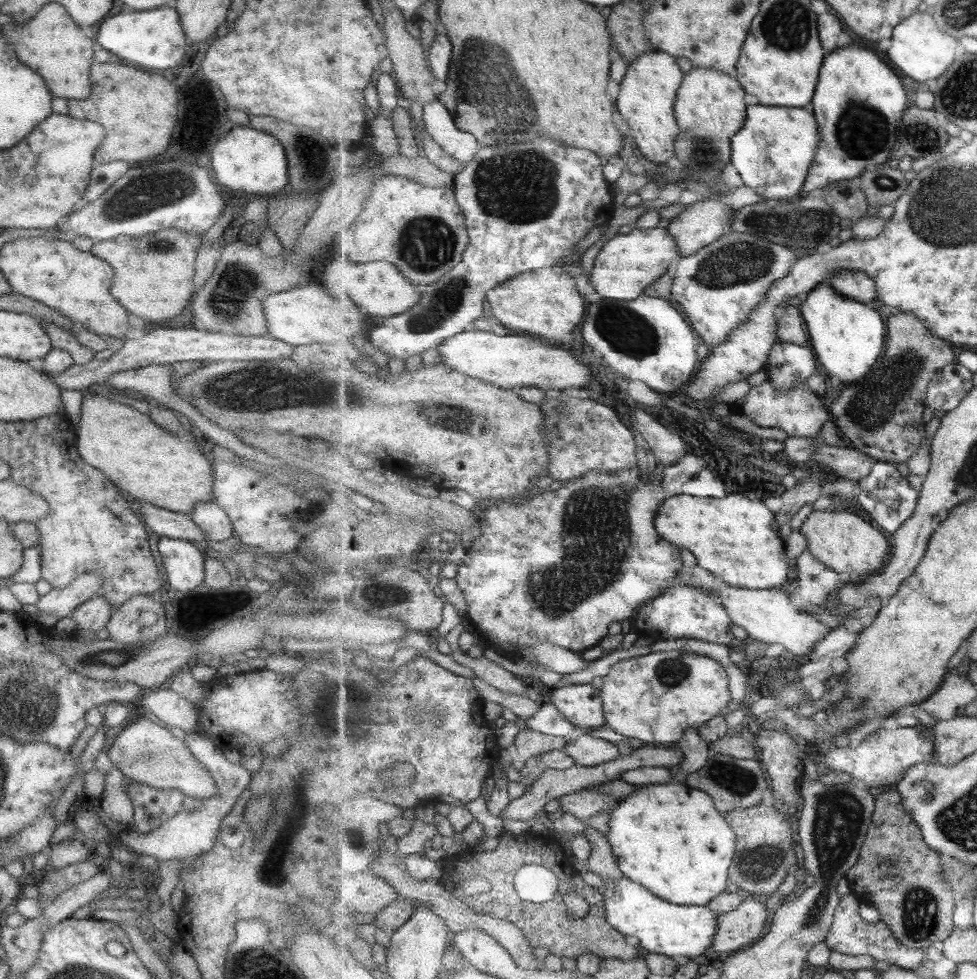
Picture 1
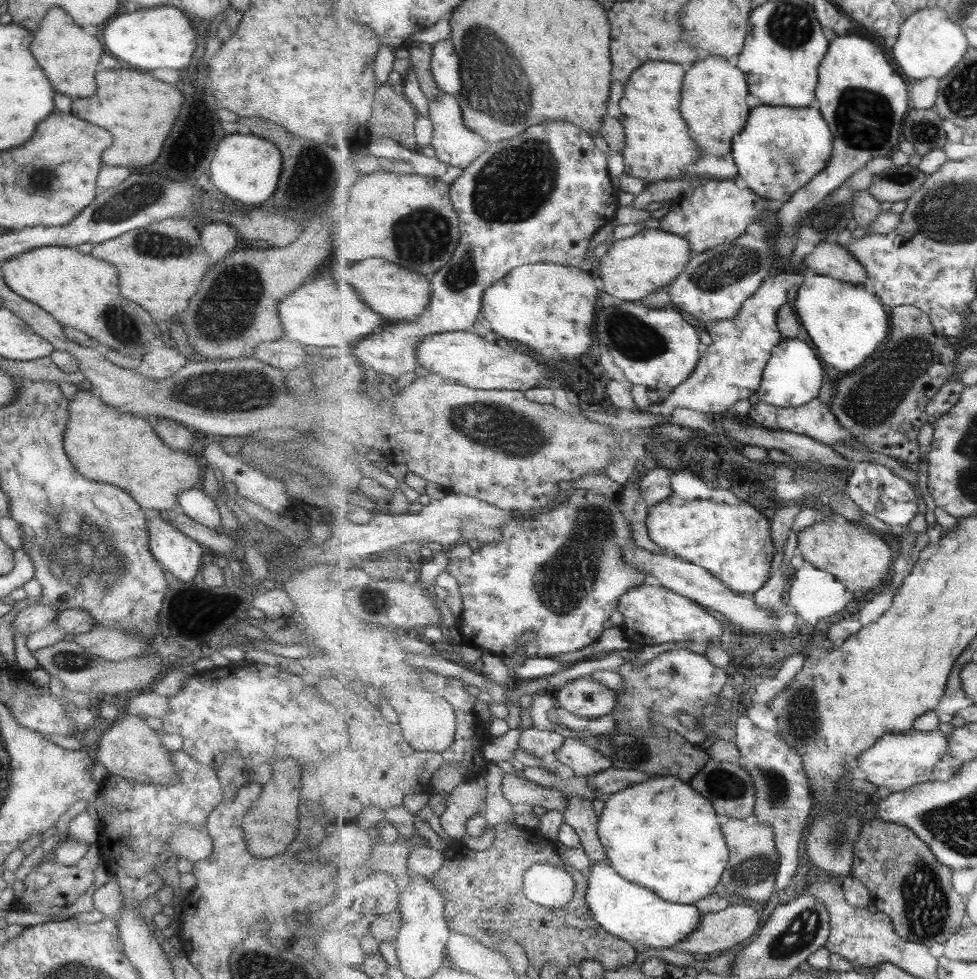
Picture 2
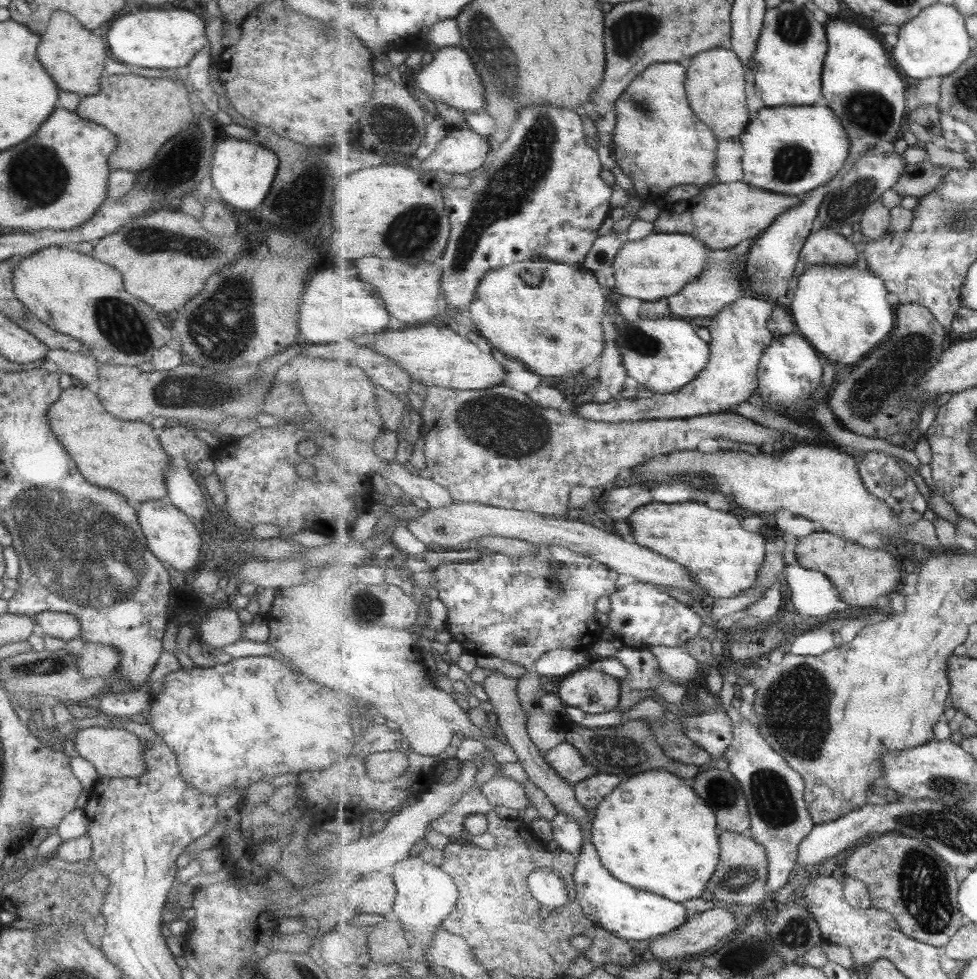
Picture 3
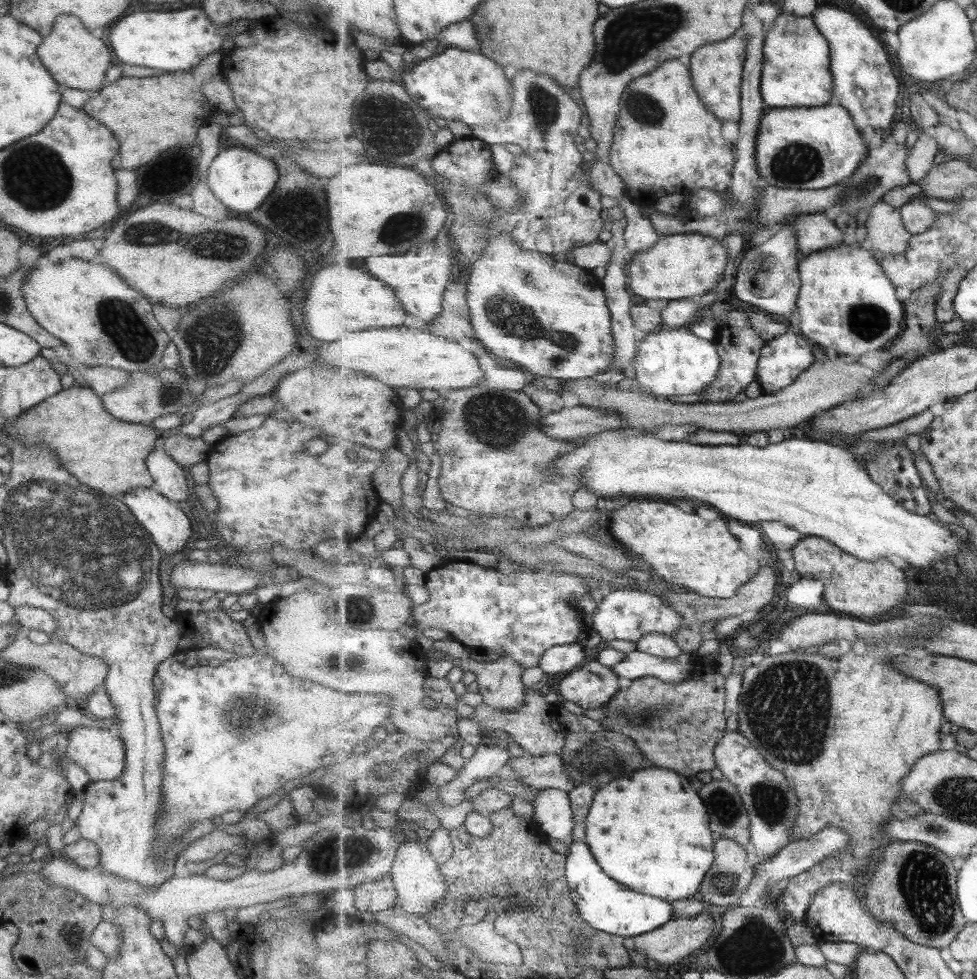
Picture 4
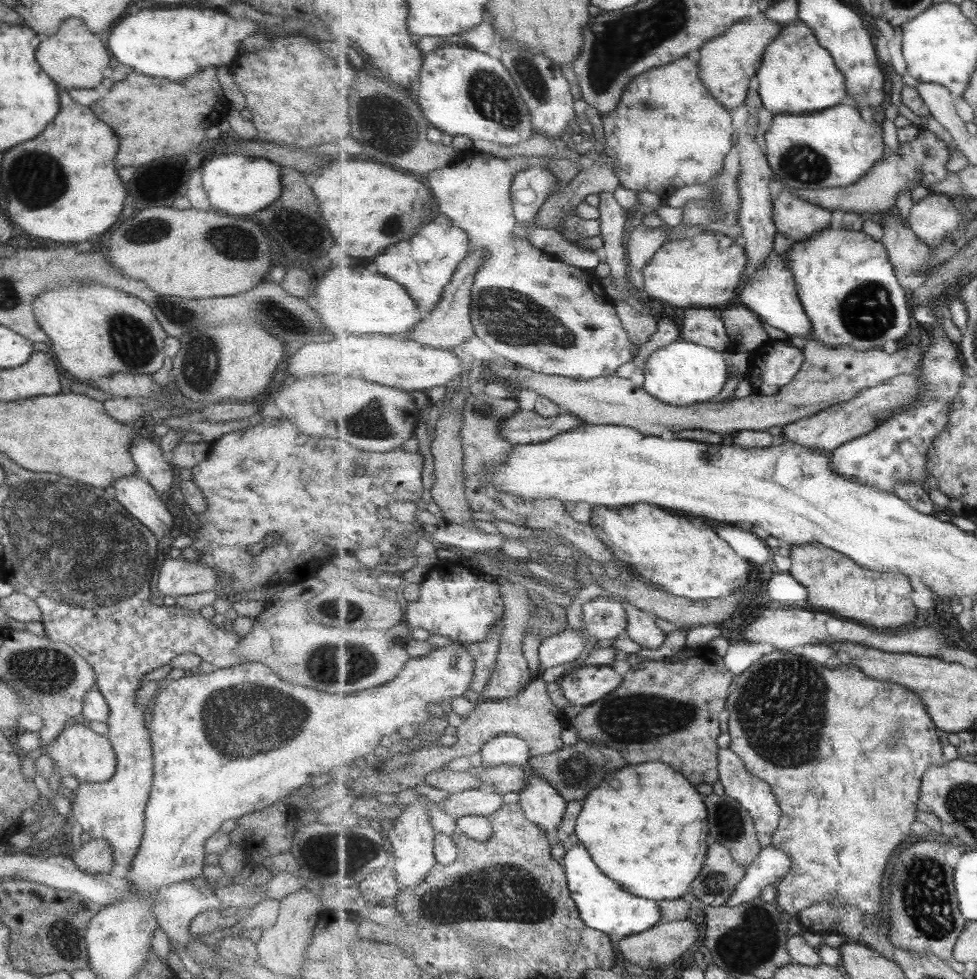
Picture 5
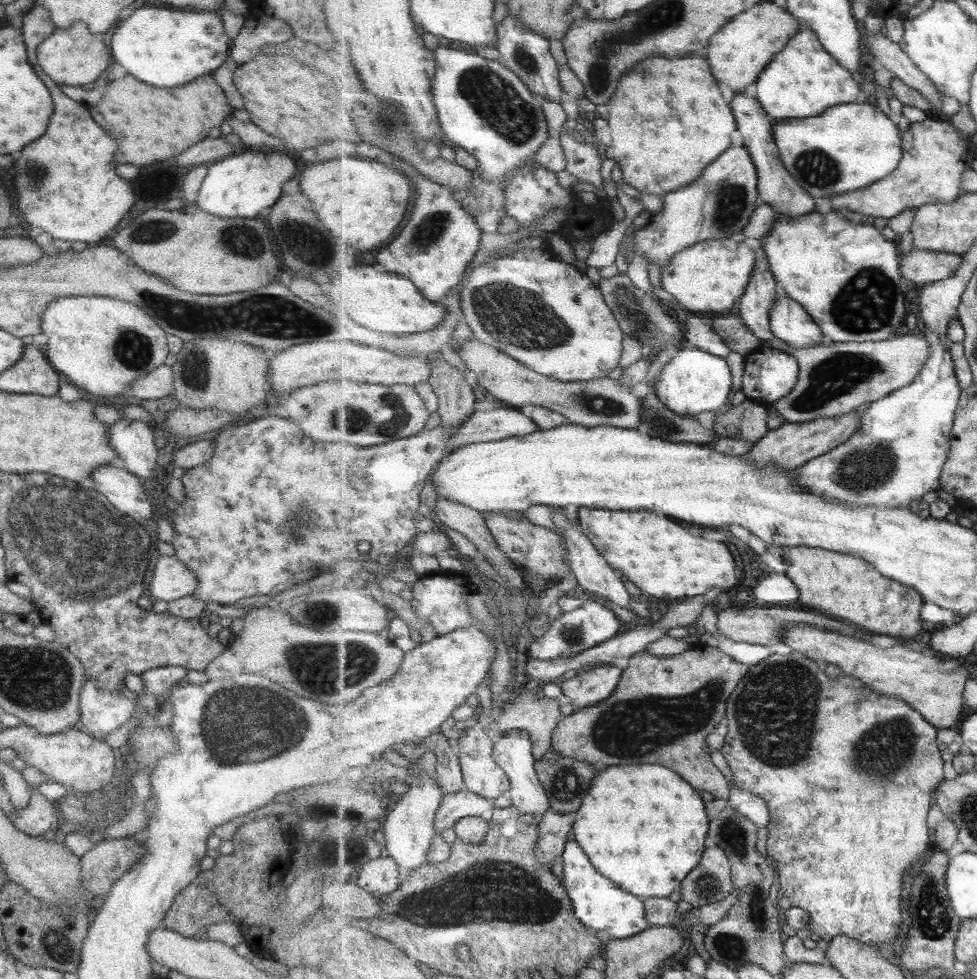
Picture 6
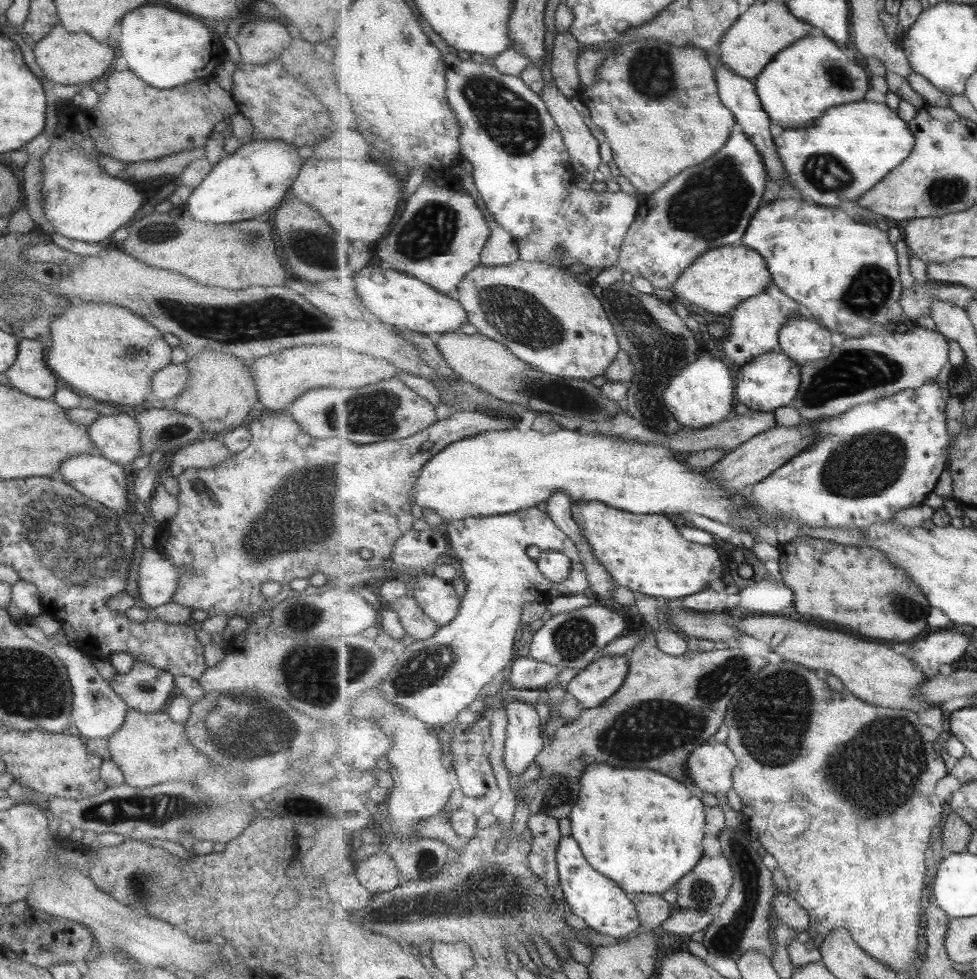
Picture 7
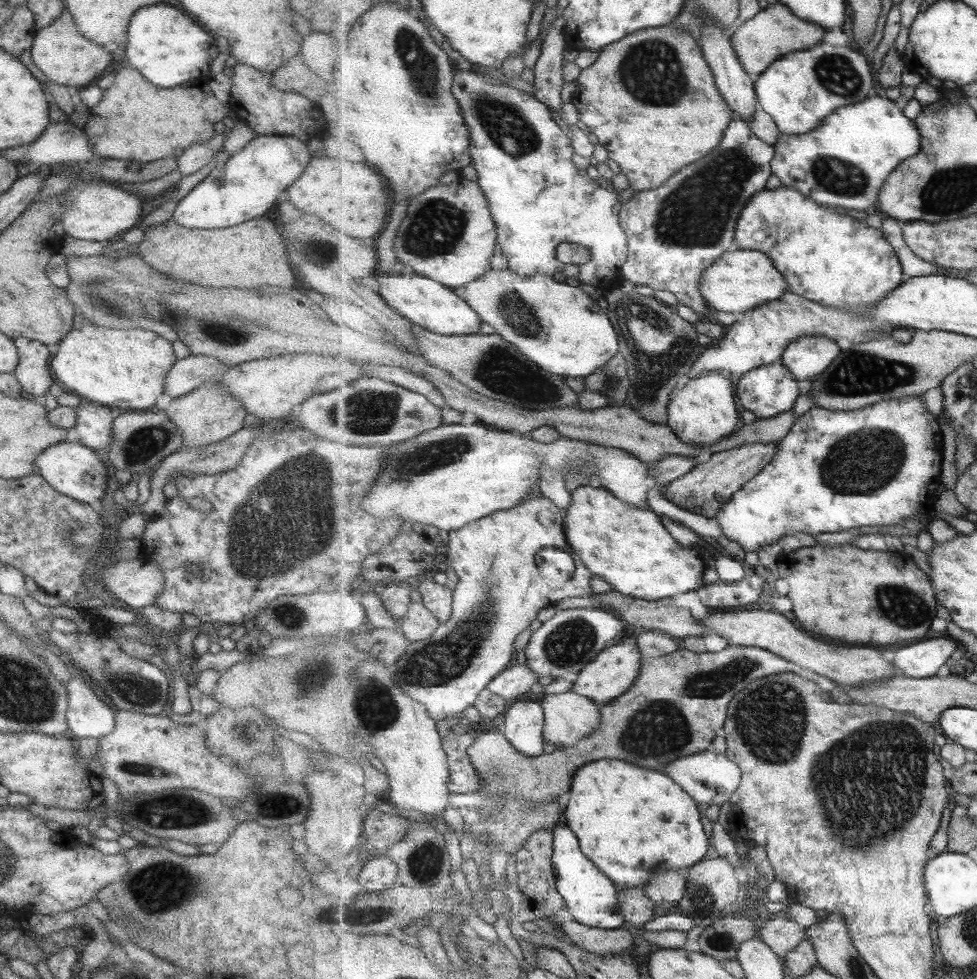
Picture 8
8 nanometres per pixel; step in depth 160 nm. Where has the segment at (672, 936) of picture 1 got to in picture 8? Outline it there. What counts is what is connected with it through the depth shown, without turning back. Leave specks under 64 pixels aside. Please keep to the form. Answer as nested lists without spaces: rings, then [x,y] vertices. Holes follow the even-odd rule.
[[[558,824],[554,831],[554,857],[552,863],[556,872],[558,891],[564,896],[568,912],[581,924],[602,928],[616,929],[625,926],[625,917],[621,914],[616,883],[612,878],[595,866],[579,848],[579,840],[569,825]]]

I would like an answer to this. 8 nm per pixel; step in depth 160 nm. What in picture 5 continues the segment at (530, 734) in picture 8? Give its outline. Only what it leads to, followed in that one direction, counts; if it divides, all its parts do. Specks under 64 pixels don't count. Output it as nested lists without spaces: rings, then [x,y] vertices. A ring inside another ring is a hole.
[[[499,735],[490,740],[480,753],[482,764],[501,766],[520,764],[530,766],[531,747],[526,740],[515,735]],[[533,775],[528,780],[528,785],[519,793],[519,797],[526,817],[540,824],[553,837],[568,805],[558,790],[543,777]]]

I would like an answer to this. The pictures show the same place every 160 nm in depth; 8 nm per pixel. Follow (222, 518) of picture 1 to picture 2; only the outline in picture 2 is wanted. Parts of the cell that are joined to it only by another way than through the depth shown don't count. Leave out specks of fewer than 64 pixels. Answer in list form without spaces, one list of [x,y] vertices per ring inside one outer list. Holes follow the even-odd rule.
[[[195,488],[181,490],[177,494],[177,506],[183,509],[183,514],[194,522],[211,530],[221,526],[219,510],[215,507],[213,497]]]

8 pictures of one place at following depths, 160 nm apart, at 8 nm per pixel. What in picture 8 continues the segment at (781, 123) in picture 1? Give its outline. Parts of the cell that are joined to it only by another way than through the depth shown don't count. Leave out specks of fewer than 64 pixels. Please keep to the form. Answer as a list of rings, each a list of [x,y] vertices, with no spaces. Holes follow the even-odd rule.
[[[874,93],[865,102],[843,106],[841,110],[825,118],[815,131],[798,135],[782,133],[775,147],[776,157],[772,162],[772,171],[782,185],[800,190],[815,202],[843,206],[862,215],[876,211],[881,190],[889,175],[908,158],[916,157],[921,152],[922,136],[916,123],[904,114],[904,109],[899,108],[895,101]],[[793,168],[803,170],[803,180],[791,176]]]

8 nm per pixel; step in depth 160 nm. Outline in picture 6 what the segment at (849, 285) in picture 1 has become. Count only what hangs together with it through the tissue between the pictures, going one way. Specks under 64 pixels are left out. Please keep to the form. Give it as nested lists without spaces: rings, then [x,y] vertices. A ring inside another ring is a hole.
[[[734,93],[732,96],[732,109],[736,116],[738,131],[744,139],[743,144],[749,149],[758,168],[760,198],[777,210],[778,214],[787,215],[789,218],[805,216],[815,210],[815,198],[805,190],[805,187],[797,184],[797,179],[784,165],[776,138],[774,137],[775,121],[770,119],[765,112],[761,101],[751,98],[744,93]]]

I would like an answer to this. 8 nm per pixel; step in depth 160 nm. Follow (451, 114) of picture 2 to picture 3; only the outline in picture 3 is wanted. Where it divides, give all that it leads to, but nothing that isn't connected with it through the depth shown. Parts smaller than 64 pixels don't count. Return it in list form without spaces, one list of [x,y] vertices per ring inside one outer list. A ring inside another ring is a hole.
[[[469,122],[449,126],[449,133],[422,164],[426,172],[441,170],[465,174],[491,158],[492,139],[473,131]]]

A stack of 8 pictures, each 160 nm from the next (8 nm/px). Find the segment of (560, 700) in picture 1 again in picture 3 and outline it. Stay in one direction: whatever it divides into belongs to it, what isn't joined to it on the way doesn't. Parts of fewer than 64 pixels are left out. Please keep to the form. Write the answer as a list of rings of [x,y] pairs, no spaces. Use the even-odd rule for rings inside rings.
[[[595,664],[568,675],[560,684],[558,696],[565,707],[584,709],[589,714],[608,713],[619,706],[620,679]]]

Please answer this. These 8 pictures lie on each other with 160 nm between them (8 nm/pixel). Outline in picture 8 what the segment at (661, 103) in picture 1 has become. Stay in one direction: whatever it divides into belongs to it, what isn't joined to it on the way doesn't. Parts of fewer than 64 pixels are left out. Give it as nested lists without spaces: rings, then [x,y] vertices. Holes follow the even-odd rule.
[[[675,26],[643,29],[637,34],[631,34],[620,42],[605,47],[596,61],[582,70],[577,81],[578,86],[575,90],[573,103],[581,113],[580,125],[597,136],[599,143],[608,151],[609,157],[617,162],[621,172],[627,176],[629,186],[635,192],[662,187],[681,168],[685,168],[691,162],[701,160],[701,156],[707,156],[711,150],[721,144],[725,131],[729,129],[729,124],[733,122],[733,109],[717,86],[716,75],[713,74],[712,67],[705,60],[703,48],[697,44],[697,40],[691,36],[688,30],[679,29]]]

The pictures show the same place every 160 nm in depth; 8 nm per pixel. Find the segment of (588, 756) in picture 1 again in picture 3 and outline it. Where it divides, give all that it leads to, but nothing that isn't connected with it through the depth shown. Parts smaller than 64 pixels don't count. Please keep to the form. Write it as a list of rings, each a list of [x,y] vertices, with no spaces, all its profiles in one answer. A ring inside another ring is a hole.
[[[565,742],[552,748],[545,754],[545,761],[550,764],[571,786],[599,774],[596,766],[585,762],[581,752],[572,744]]]

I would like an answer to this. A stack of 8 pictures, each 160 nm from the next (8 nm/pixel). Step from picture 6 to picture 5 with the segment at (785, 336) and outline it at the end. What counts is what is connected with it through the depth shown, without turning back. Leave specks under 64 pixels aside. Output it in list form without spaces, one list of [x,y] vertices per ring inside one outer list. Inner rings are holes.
[[[774,253],[767,258],[767,263],[755,272],[751,283],[743,284],[739,297],[744,306],[758,314],[760,319],[771,327],[778,328],[789,336],[799,336],[807,340],[813,338],[812,320],[805,310],[804,303],[801,302],[796,278],[784,255]]]

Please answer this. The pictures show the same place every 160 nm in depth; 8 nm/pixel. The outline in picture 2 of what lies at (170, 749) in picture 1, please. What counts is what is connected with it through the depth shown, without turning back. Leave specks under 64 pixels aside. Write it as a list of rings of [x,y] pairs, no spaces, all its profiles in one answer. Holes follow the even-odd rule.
[[[120,715],[99,740],[95,758],[107,770],[108,776],[149,784],[169,784],[177,781],[173,772],[171,754],[160,743],[160,732],[151,729],[143,719]]]

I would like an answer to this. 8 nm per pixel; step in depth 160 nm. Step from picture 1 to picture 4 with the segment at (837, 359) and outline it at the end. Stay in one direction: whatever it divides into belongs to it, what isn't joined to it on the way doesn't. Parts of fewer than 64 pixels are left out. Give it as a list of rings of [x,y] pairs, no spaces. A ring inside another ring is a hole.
[[[846,243],[830,246],[800,260],[800,275],[802,289],[797,308],[801,316],[799,327],[803,336],[822,348],[832,348],[843,356],[858,357],[867,354],[869,350],[881,349],[885,344],[892,343],[904,331],[905,302],[897,298],[897,287],[892,278],[885,274],[876,251]]]

